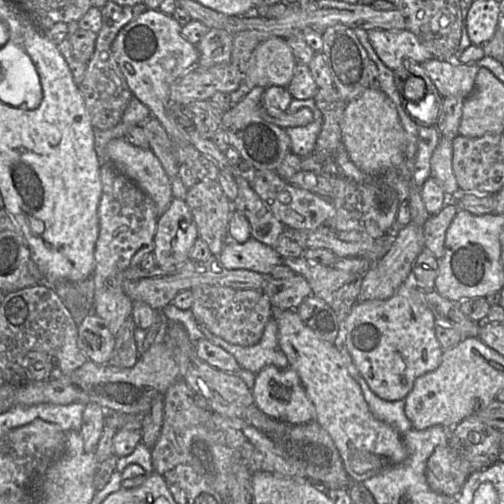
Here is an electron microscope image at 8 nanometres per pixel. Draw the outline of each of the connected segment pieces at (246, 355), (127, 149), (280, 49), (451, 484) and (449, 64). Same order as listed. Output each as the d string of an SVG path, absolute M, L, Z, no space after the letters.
M274 317L268 320L262 338L253 346L231 344L213 334L205 324L197 323L205 339L233 355L240 366L237 374L250 389L254 386L256 374L265 366L290 368L288 359L278 343L278 328Z
M125 137L114 138L106 146L106 157L153 200L158 216L168 209L174 198L171 179L150 148L134 146Z
M270 37L253 51L250 67L244 75L249 88L287 87L293 77L296 61L286 40Z
M449 444L437 446L427 461L427 483L437 493L457 497L468 476L468 463L460 459Z
M433 58L421 64L444 99L448 96L467 98L479 70L477 63L460 63Z

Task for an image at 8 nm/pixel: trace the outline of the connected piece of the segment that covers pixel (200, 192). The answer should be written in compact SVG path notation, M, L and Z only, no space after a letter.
M199 180L187 190L184 199L195 220L200 237L212 255L222 251L228 236L228 224L233 211L218 180Z

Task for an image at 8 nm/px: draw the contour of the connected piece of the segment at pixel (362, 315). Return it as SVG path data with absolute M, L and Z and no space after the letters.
M412 273L392 297L356 303L344 324L345 344L358 371L371 390L383 400L405 399L412 390L415 380L436 370L442 362L444 350L436 337L436 320L422 298L422 289L416 285Z

